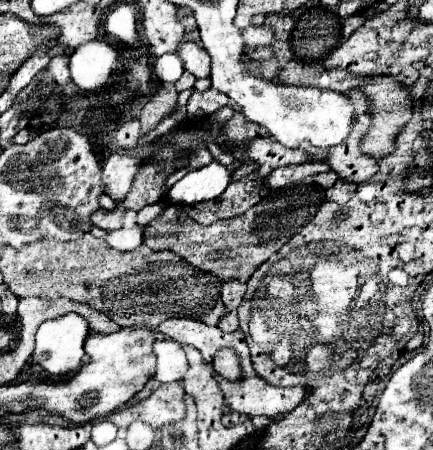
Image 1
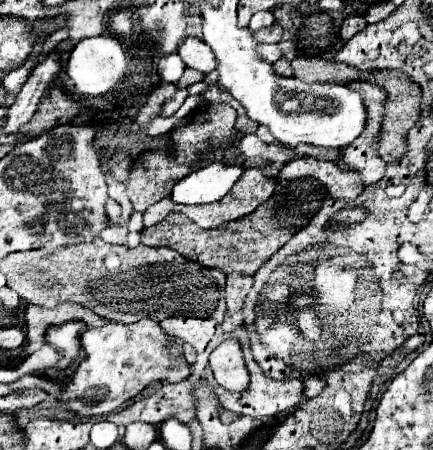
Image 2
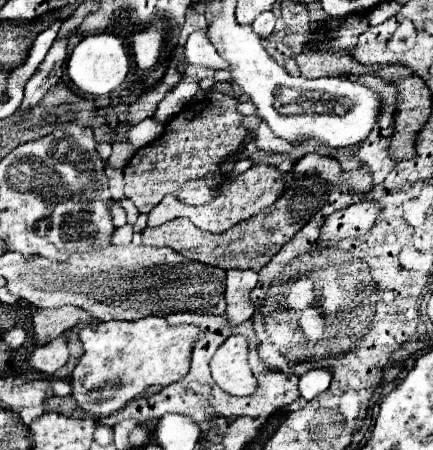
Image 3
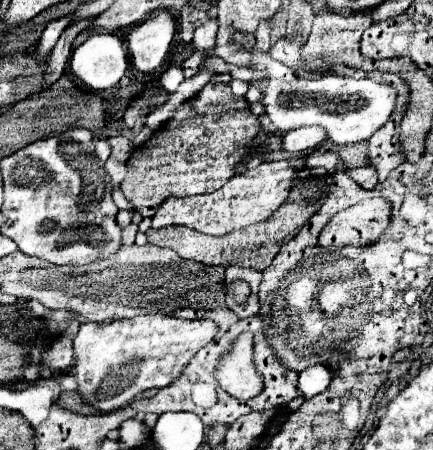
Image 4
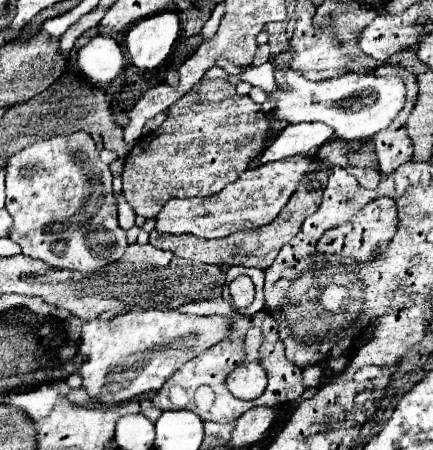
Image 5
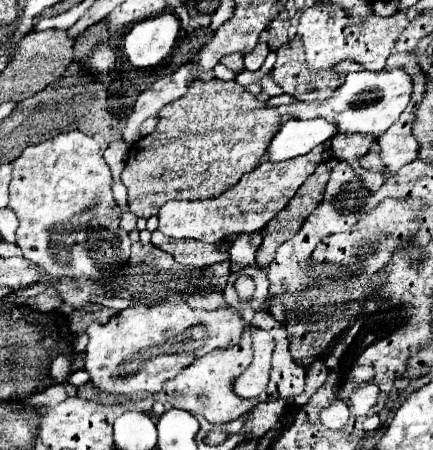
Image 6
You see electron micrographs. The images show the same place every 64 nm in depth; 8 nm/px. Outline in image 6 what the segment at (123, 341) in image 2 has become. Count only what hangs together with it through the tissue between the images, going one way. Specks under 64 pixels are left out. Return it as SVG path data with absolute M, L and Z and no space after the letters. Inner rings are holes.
M162 302L158 306L144 306L134 304L116 316L112 316L106 324L92 322L86 330L88 334L88 346L86 346L86 364L84 370L90 376L90 384L100 392L108 396L132 396L138 392L160 392L164 382L174 378L184 366L194 362L196 358L204 356L210 350L216 348L228 348L234 346L240 340L240 334L244 330L246 322L234 308L226 310L192 310L186 302L170 304Z

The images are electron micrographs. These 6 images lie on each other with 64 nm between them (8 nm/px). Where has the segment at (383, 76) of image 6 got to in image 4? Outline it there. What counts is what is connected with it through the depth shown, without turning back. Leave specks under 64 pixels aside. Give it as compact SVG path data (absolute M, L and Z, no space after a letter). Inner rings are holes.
M232 30L230 44L250 54L250 60L244 64L250 72L264 72L262 80L250 80L250 86L258 86L262 92L260 104L264 106L264 114L276 126L276 130L284 136L284 132L292 132L296 128L320 126L326 130L328 140L336 146L356 144L368 140L384 122L390 118L396 104L396 90L378 84L366 78L354 76L336 76L324 74L318 80L298 78L288 66L274 60L270 54L262 52L256 44L256 38L246 32Z

